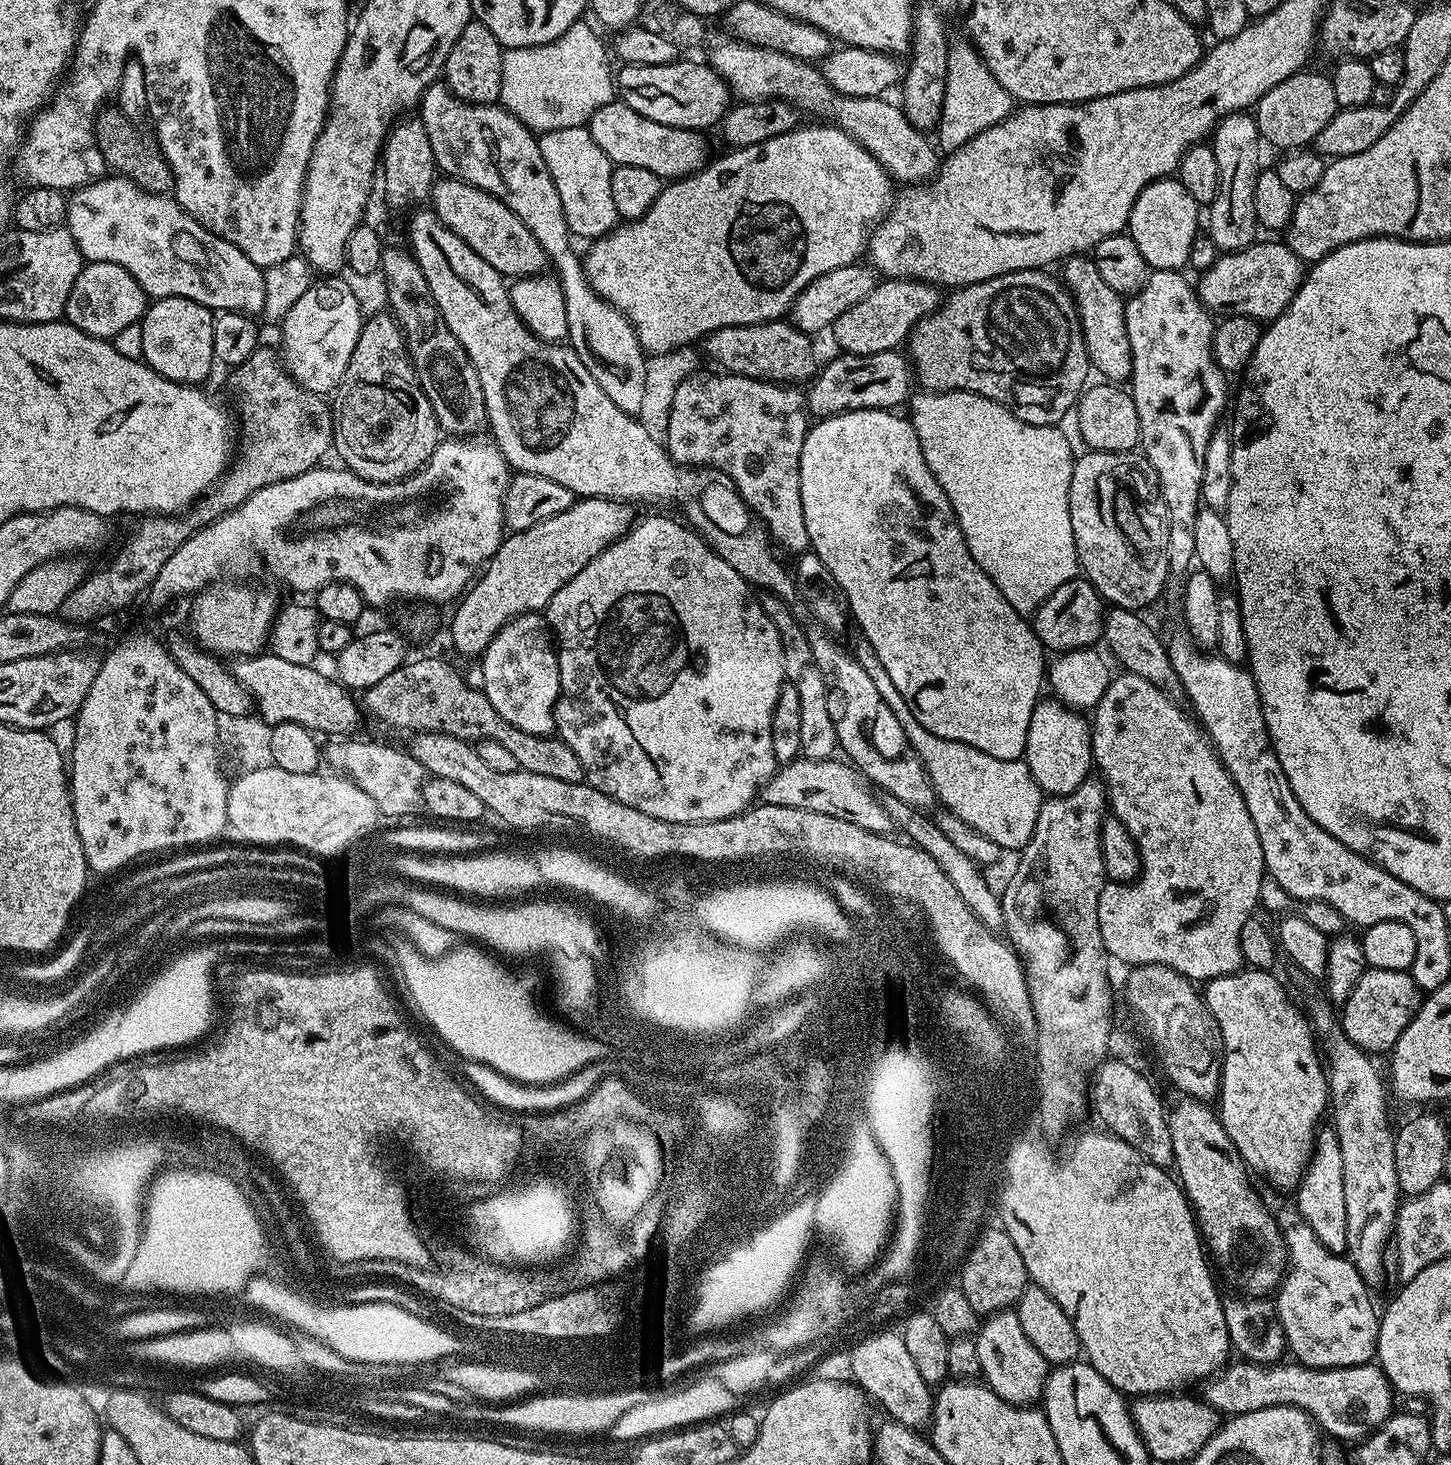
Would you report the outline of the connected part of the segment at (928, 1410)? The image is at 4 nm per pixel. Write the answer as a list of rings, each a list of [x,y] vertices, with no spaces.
[[[882,1330],[865,1335],[860,1340],[861,1344],[851,1345],[851,1379],[863,1390],[865,1396],[875,1403],[877,1400],[896,1423],[917,1430],[927,1429],[932,1423],[933,1389],[924,1381],[922,1374],[918,1374],[918,1366],[914,1366],[914,1358],[910,1358],[910,1350],[906,1350],[903,1335],[899,1331],[878,1331]]]

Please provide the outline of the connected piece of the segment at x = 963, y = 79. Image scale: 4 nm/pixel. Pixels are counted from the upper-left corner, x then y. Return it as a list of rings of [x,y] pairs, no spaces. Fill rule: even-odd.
[[[952,34],[948,37],[946,98],[942,102],[942,114],[938,125],[938,133],[940,132],[938,144],[945,153],[962,147],[966,142],[970,142],[970,138],[982,134],[982,130],[990,130],[990,126],[1002,122],[1014,111],[1014,101],[1006,86],[1002,86],[1002,82],[998,82],[994,74],[990,74],[986,62],[979,54],[973,55],[972,65],[969,68],[964,68],[964,56],[960,52],[970,48],[970,44],[963,35],[961,36]]]

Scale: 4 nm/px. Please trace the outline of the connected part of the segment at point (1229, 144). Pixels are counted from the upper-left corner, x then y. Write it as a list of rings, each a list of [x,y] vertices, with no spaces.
[[[1233,112],[1224,116],[1213,129],[1210,143],[1217,159],[1219,184],[1214,202],[1208,205],[1206,212],[1206,234],[1213,238],[1221,252],[1239,252],[1255,243],[1256,232],[1260,230],[1254,208],[1256,182],[1262,169],[1260,132],[1249,113]]]

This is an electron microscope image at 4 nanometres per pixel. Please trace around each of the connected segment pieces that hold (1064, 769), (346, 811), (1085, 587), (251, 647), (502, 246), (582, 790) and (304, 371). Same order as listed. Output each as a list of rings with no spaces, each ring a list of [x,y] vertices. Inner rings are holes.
[[[1056,698],[1049,699],[1041,699],[1034,714],[1030,714],[1030,730],[1026,734],[1026,746],[1022,759],[1028,765],[1034,782],[1038,782],[1041,793],[1048,796],[1065,796],[1076,789],[1082,781],[1089,779],[1091,772],[1088,771],[1093,771],[1092,729],[1089,721],[1079,711],[1069,708]]]
[[[275,765],[266,768],[252,769],[241,773],[241,777],[237,781],[234,780],[228,790],[227,820],[229,829],[231,831],[234,830],[235,834],[238,835],[235,837],[238,837],[243,843],[247,843],[252,846],[291,846],[303,851],[311,852],[313,855],[321,858],[327,858],[327,856],[336,856],[342,853],[352,841],[368,833],[377,824],[378,820],[380,821],[380,813],[374,800],[372,800],[372,798],[370,798],[366,792],[363,792],[358,785],[353,783],[353,781],[339,774],[332,772],[327,773],[328,774],[324,776],[318,772],[310,775],[292,774],[291,772],[282,770],[280,767]]]
[[[1077,578],[1058,586],[1054,594],[1043,600],[1034,613],[1031,626],[1045,649],[1052,651],[1053,648],[1053,653],[1061,654],[1078,648],[1091,649],[1096,644],[1095,640],[1099,641],[1104,635],[1105,611],[1106,604],[1100,591],[1089,580]]]
[[[217,582],[204,589],[192,604],[192,632],[195,643],[205,652],[220,658],[254,656],[265,651],[272,634],[272,623],[276,621],[278,603],[268,592],[251,588],[248,582]]]
[[[440,178],[432,186],[430,208],[450,231],[458,234],[458,238],[462,238],[462,242],[474,250],[474,254],[490,262],[490,266],[494,266],[501,276],[539,276],[545,271],[549,259],[538,238],[534,238],[534,234],[524,225],[522,218],[514,214],[514,210],[510,210],[486,190],[468,184],[465,180]]]
[[[418,732],[411,737],[412,747],[410,753],[413,758],[422,764],[429,777],[438,779],[449,779],[458,782],[459,785],[466,786],[471,793],[481,798],[485,806],[492,806],[497,821],[500,824],[509,824],[512,828],[540,828],[543,824],[548,824],[551,820],[573,820],[574,825],[580,828],[588,824],[593,831],[604,833],[604,836],[611,837],[612,840],[618,840],[621,844],[629,848],[636,849],[638,852],[647,853],[650,850],[671,850],[685,851],[692,855],[710,856],[715,860],[719,856],[734,856],[737,859],[746,859],[748,857],[758,858],[758,856],[768,856],[771,852],[805,852],[808,856],[829,856],[832,860],[841,860],[844,864],[849,864],[852,868],[857,868],[860,872],[865,872],[868,876],[873,876],[875,885],[889,887],[889,893],[899,902],[909,900],[912,904],[917,904],[922,911],[928,915],[928,924],[932,927],[932,940],[936,943],[939,955],[946,960],[952,956],[954,964],[958,964],[966,958],[974,958],[974,962],[984,960],[1000,960],[1000,948],[1005,941],[1001,937],[996,937],[991,932],[989,925],[981,920],[972,912],[966,902],[962,902],[962,894],[954,886],[950,878],[930,858],[930,854],[924,848],[917,848],[911,842],[899,844],[888,834],[878,832],[868,832],[862,826],[854,826],[854,822],[846,822],[846,818],[830,818],[830,814],[818,814],[814,810],[798,810],[794,806],[770,806],[769,804],[757,803],[748,809],[747,812],[739,812],[737,816],[722,818],[714,822],[698,822],[697,824],[687,824],[686,822],[662,822],[658,818],[650,818],[642,810],[634,810],[634,806],[626,806],[622,802],[610,799],[606,794],[602,794],[598,789],[593,788],[591,784],[585,782],[575,784],[574,782],[558,782],[558,778],[546,778],[546,774],[534,774],[517,770],[510,774],[502,774],[498,770],[493,770],[491,766],[486,766],[482,758],[478,758],[475,747],[467,740],[459,740],[450,734],[438,734],[437,732]]]
[[[332,274],[313,282],[306,294],[290,306],[290,314],[286,314],[279,329],[278,352],[284,369],[311,392],[332,394],[340,387],[366,319],[365,313],[360,313],[360,300],[355,290],[340,278]]]

